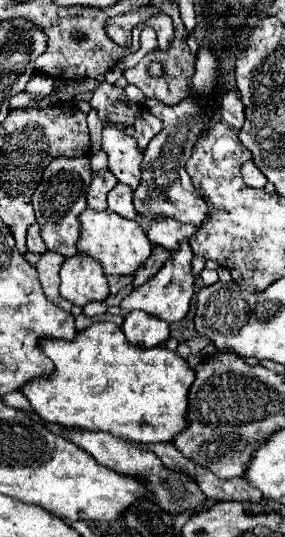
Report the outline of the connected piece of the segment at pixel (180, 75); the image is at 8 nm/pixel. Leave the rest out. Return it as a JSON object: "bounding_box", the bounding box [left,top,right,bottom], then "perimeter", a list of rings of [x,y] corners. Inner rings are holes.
{"bounding_box":[124,50,194,106],"perimeter":[[[156,50],[146,56],[146,60],[138,62],[134,68],[126,70],[124,76],[128,84],[134,84],[144,92],[146,98],[156,98],[168,106],[182,102],[190,94],[190,76],[194,68],[194,58],[190,58],[190,66],[186,62],[176,62],[174,54],[168,56],[166,50]],[[152,60],[160,60],[164,66],[164,74],[160,78],[148,76],[146,66]]]}

